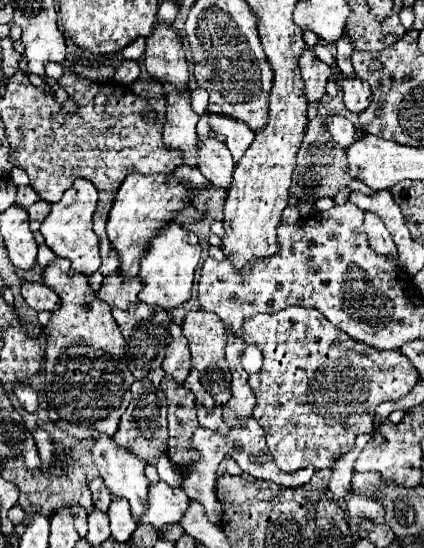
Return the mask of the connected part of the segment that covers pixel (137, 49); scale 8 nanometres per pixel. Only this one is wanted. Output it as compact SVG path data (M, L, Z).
M136 38L126 50L124 50L124 58L132 58L138 60L146 50L146 38Z

